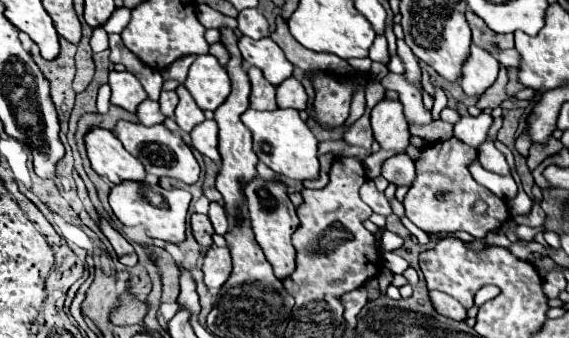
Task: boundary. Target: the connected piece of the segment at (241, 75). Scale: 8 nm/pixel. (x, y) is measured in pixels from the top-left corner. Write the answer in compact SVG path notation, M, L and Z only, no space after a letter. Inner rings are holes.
M220 29L222 33L222 43L228 47L230 51L230 61L226 65L226 71L230 75L230 83L232 83L232 91L230 95L226 97L226 101L214 111L214 119L220 127L220 133L218 133L218 151L220 151L220 157L222 157L222 165L218 169L218 175L216 175L216 189L222 193L224 197L224 209L226 209L226 215L230 219L230 223L240 223L242 221L242 205L246 203L246 197L244 197L244 187L256 177L256 165L258 165L258 157L256 153L252 151L252 135L248 133L248 129L244 127L244 123L240 121L240 113L244 113L244 109L248 109L248 95L250 95L250 81L248 81L248 75L246 71L242 69L242 59L240 59L240 51L236 47L236 41L238 37L234 35L232 29Z

